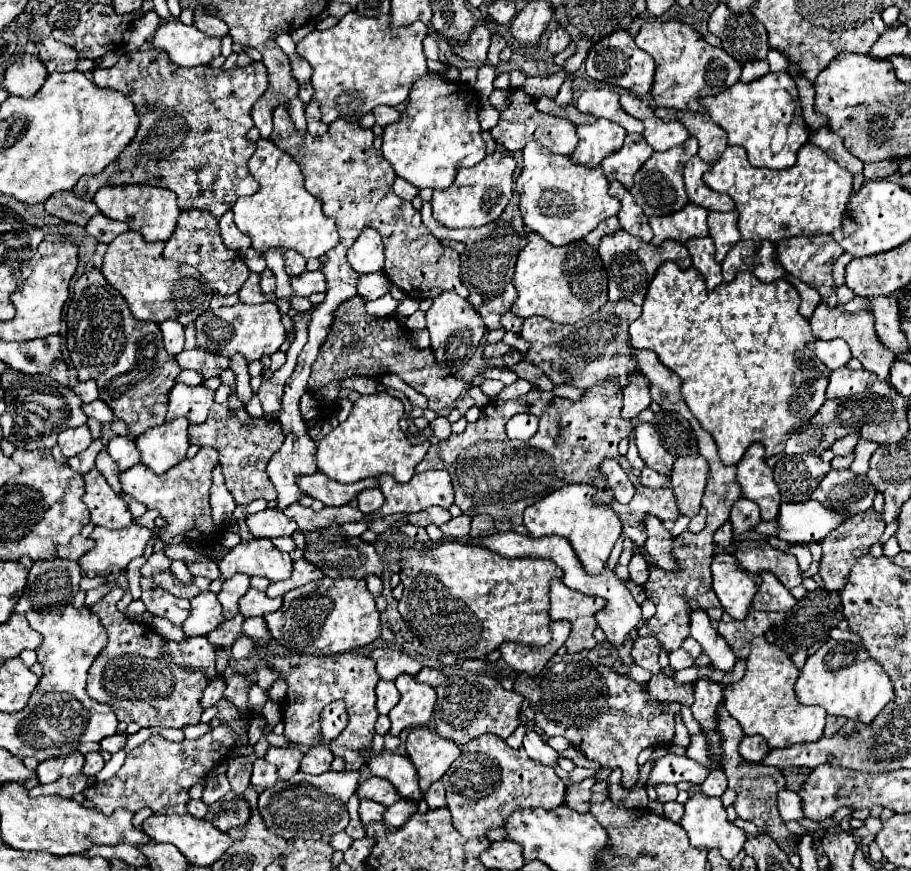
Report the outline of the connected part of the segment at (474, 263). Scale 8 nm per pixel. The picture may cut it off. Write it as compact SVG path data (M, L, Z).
M424 201L420 213L422 213L422 223L430 229L430 233L436 239L446 237L446 239L456 239L456 241L466 243L466 251L460 255L460 259L462 259L460 279L466 285L466 289L470 291L468 301L480 313L480 317L488 329L500 329L502 327L500 317L506 311L510 311L512 301L516 299L516 289L512 285L516 255L526 245L526 229L524 229L520 211L504 209L500 219L496 219L488 225L476 227L476 229L446 229L446 227L438 225L436 219L432 217L432 209L430 209L428 201Z

